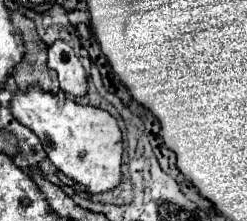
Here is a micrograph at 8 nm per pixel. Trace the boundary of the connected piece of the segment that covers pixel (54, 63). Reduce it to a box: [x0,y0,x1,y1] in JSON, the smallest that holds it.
[48,39,86,97]

